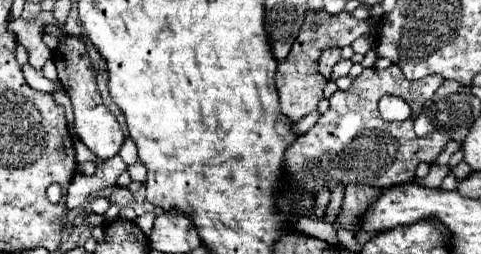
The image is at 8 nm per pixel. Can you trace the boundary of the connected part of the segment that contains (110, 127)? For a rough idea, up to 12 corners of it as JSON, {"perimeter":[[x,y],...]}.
{"perimeter":[[60,36],[52,54],[78,138],[98,160],[124,132],[104,106],[86,42]]}

